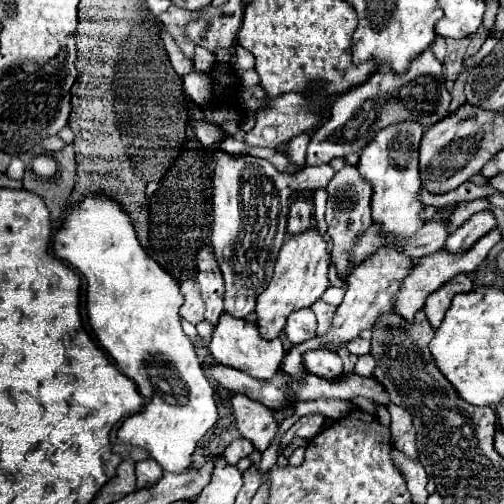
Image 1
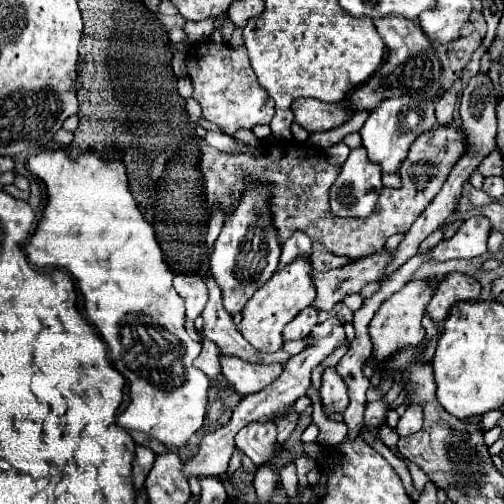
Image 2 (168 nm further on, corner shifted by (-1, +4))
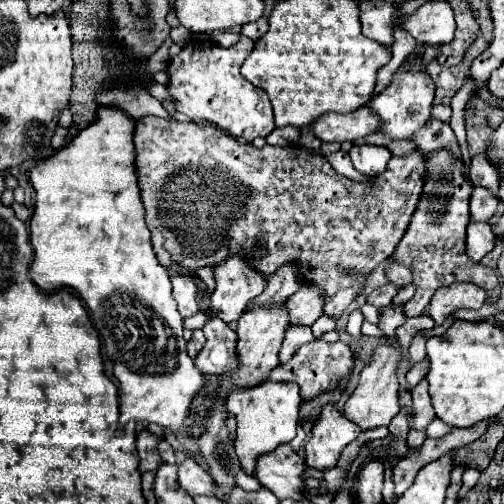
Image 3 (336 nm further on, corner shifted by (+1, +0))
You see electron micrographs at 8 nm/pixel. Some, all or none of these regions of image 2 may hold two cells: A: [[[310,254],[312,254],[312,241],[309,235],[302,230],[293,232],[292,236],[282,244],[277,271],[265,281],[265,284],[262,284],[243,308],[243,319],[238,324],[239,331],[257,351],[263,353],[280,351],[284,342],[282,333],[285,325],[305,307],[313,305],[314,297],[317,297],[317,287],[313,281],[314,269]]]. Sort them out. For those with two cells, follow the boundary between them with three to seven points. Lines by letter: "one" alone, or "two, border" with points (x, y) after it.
A: two, border (309, 255), (297, 255), (282, 268), (278, 269)

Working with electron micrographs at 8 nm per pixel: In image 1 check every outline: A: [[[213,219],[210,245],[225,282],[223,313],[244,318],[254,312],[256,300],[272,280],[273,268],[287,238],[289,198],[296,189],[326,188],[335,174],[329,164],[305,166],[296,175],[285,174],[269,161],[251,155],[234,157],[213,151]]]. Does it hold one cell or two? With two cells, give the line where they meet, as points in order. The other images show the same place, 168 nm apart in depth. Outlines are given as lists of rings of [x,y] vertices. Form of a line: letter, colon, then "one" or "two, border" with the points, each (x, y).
A: one

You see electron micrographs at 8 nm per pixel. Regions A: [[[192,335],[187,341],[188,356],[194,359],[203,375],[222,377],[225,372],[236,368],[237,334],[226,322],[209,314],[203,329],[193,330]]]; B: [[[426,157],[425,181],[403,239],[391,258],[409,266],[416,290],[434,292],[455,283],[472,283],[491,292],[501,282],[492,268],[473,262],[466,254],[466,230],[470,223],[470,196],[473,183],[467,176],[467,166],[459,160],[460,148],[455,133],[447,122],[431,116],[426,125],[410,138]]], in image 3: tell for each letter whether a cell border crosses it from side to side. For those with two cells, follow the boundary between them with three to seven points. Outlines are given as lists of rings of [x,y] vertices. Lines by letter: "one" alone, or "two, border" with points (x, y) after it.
A: two, border (202, 330), (204, 342), (194, 359)
B: two, border (458, 155), (447, 148), (442, 148), (429, 151), (425, 156)

